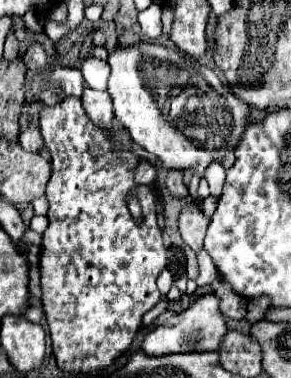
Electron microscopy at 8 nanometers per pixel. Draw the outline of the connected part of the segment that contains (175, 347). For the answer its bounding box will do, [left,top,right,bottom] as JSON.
[142,293,228,357]

